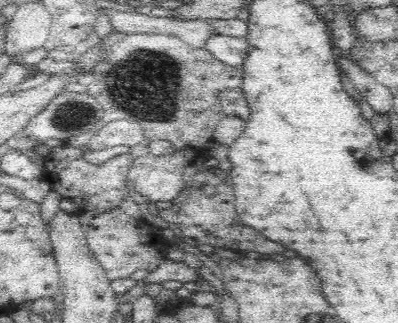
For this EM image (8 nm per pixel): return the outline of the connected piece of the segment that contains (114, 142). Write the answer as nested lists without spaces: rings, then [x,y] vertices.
[[[120,118],[106,124],[100,132],[96,132],[90,141],[92,150],[106,150],[114,146],[140,146],[145,139],[138,122]]]

